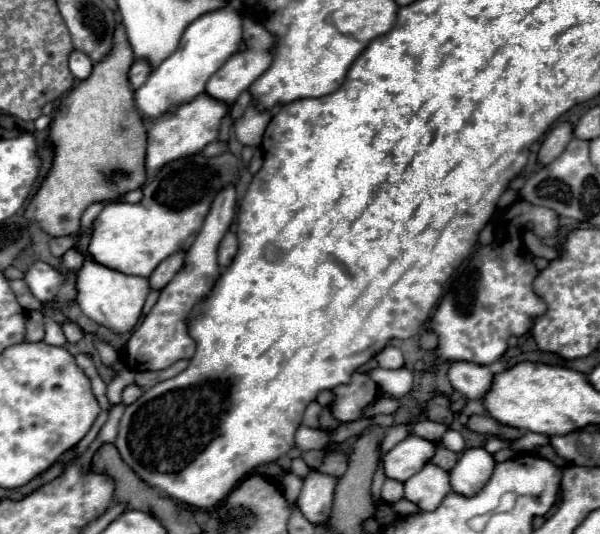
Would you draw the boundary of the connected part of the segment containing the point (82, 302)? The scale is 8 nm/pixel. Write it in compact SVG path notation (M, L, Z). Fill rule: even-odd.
M83 260L79 276L75 276L75 288L79 288L77 304L81 306L83 314L101 326L107 326L113 332L131 332L135 328L141 316L143 302L149 294L147 278L123 276L123 272L103 268L103 264L95 264L95 260Z

